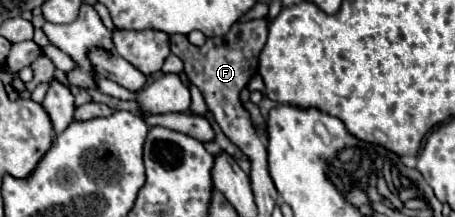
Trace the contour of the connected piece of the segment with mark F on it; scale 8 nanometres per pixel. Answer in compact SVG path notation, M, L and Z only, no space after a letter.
M264 18L250 22L236 22L228 34L214 36L204 42L204 46L192 46L184 34L170 36L170 50L184 62L184 72L192 84L202 92L208 110L216 118L222 132L248 156L252 162L252 180L262 182L268 176L266 170L266 146L256 134L250 120L250 112L240 102L240 90L258 72L258 54L264 48L268 34L268 22Z

